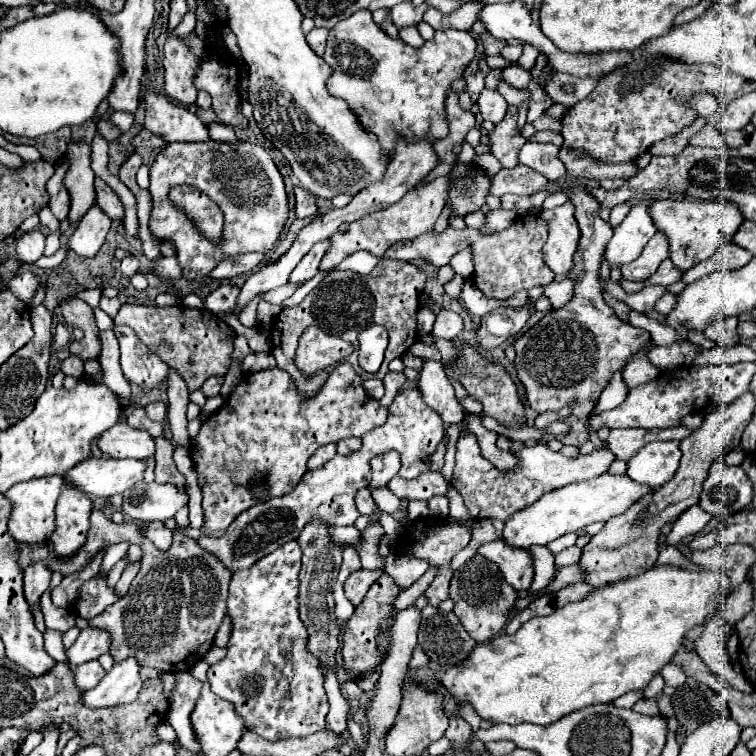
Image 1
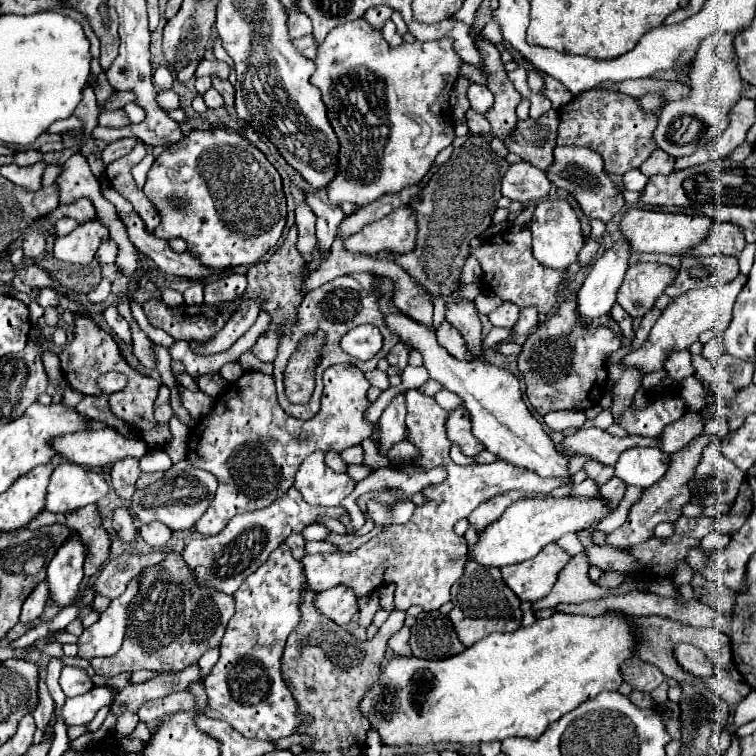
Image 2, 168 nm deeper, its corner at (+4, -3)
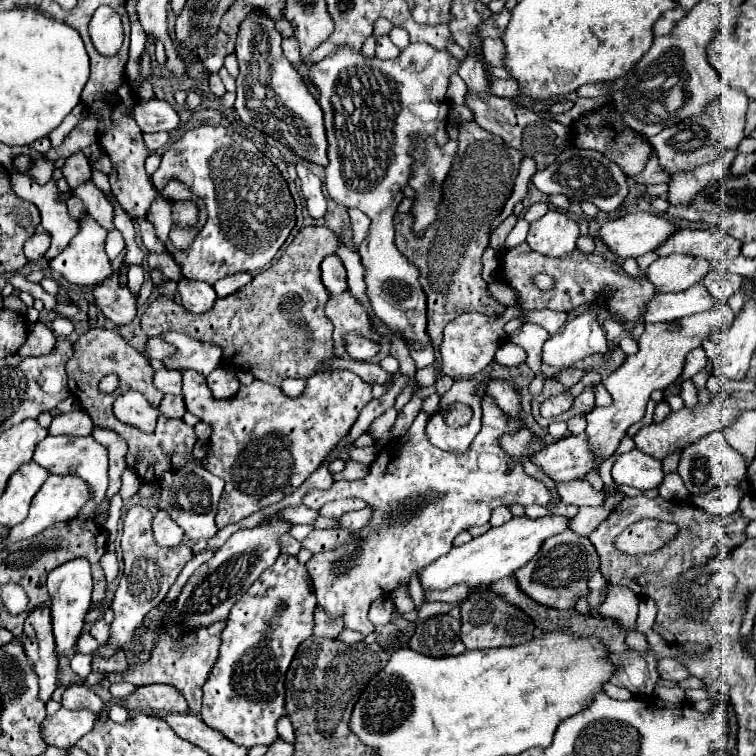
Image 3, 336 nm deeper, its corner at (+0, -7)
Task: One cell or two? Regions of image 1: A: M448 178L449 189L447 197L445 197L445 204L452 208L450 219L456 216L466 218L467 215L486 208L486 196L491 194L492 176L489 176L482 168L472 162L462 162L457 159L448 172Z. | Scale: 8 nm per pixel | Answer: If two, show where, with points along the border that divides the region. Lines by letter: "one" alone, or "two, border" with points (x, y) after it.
A: one

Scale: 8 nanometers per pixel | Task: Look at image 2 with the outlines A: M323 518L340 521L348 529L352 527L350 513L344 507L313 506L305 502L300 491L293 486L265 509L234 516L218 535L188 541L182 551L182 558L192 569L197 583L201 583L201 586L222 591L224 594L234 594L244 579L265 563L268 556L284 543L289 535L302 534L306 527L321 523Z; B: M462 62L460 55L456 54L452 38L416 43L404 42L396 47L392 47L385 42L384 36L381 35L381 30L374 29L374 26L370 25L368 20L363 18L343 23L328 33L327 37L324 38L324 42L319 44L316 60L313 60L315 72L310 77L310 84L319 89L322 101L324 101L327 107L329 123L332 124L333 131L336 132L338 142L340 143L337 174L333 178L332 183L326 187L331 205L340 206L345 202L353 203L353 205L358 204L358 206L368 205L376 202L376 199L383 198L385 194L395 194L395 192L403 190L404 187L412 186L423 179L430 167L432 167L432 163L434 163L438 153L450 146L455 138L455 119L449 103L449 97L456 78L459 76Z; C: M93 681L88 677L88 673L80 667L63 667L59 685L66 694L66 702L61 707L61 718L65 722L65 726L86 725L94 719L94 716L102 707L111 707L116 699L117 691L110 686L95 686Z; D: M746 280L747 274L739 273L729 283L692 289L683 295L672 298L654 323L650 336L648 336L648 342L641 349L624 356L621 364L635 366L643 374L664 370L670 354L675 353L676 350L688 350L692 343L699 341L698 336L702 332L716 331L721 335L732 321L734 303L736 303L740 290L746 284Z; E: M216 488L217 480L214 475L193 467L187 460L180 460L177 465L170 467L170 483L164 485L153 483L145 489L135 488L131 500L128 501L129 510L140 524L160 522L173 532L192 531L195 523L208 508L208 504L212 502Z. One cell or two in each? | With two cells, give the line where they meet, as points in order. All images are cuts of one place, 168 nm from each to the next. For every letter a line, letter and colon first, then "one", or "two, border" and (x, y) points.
A: one
B: one
C: two, border (94, 685), (82, 694), (67, 698)
D: one
E: one

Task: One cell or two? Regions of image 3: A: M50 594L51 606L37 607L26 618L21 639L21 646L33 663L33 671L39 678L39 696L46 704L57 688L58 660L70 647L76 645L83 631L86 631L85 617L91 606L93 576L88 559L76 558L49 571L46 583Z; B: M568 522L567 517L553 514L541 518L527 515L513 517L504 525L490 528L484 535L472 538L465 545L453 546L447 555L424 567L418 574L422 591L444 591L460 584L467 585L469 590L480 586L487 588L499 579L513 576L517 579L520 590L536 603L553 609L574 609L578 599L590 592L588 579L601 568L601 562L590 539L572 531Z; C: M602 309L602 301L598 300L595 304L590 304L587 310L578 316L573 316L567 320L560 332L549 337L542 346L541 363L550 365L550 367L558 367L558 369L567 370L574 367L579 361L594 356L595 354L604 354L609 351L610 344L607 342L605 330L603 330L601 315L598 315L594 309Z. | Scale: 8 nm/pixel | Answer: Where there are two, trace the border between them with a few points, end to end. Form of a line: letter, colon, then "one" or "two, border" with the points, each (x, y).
A: two, border (49, 608), (56, 657), (58, 659)
B: two, border (569, 528), (550, 536), (539, 547), (533, 557), (513, 575)
C: one

